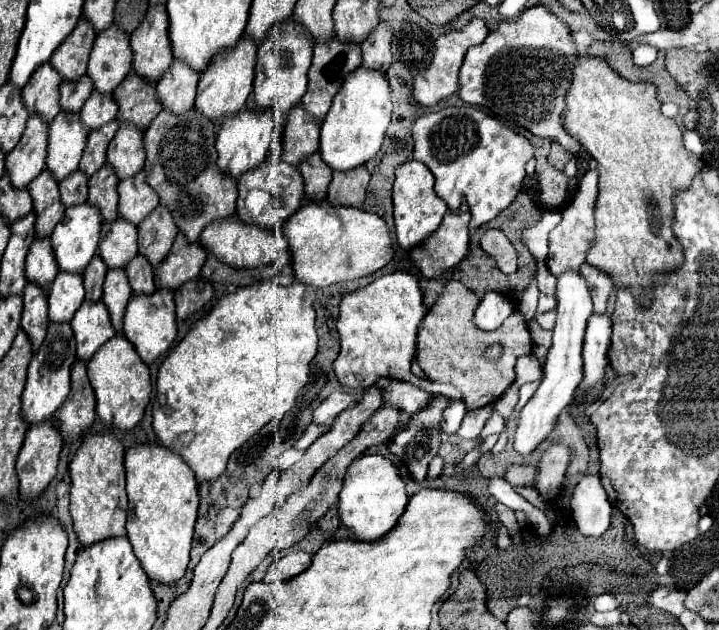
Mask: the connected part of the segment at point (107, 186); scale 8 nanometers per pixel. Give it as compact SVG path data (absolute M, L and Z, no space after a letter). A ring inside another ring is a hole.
M103 165L89 179L89 203L99 209L103 223L111 223L117 217L117 177L109 165Z

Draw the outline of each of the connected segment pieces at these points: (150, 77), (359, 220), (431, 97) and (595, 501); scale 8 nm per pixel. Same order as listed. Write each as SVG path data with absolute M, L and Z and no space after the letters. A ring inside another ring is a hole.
M163 5L149 7L145 21L131 35L133 73L149 83L157 83L169 69L173 55L167 35L167 13Z
M327 201L303 203L303 207L299 207L299 211L285 223L283 233L289 241L291 267L293 267L295 279L311 287L329 287L333 283L345 283L345 281L367 277L379 271L381 267L385 267L393 259L393 247L391 247L387 223L379 215L365 213L353 207L333 207Z
M471 19L463 29L455 29L455 31L449 31L447 35L441 35L435 43L435 55L433 55L433 61L429 63L429 67L421 73L417 73L417 77L413 79L413 99L419 103L419 105L435 105L439 99L445 99L453 93L459 91L459 69L461 69L461 63L463 63L463 57L467 53L467 49L471 45L477 45L481 43L485 37L487 37L487 27L481 19Z
M575 489L571 495L571 517L587 537L601 537L609 529L611 509L605 489Z

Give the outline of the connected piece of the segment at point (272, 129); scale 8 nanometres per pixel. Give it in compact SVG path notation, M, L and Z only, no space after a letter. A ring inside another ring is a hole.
M243 109L241 115L237 113L235 117L225 119L221 123L221 131L219 131L217 143L215 143L215 147L219 151L217 165L223 171L223 175L227 175L231 179L239 179L243 173L261 165L265 161L265 153L267 153L267 147L269 147L273 135L277 135L277 121L279 121L277 111L251 113L249 109Z

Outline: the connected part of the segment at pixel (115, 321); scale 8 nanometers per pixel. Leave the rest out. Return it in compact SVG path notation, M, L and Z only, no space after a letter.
M107 271L103 285L103 303L109 311L111 325L117 335L123 335L123 315L131 299L131 287L125 271Z

